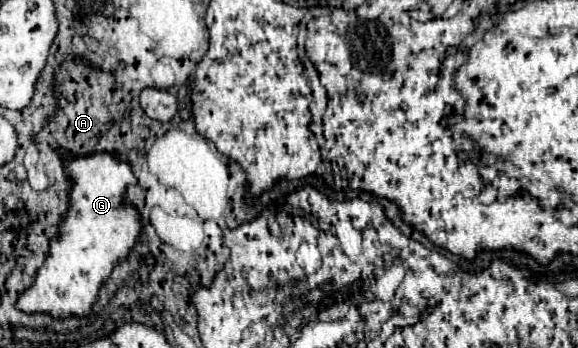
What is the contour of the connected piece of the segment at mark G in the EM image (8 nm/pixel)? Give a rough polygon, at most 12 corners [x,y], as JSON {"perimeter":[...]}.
{"perimeter":[[110,153],[64,159],[74,187],[60,237],[16,303],[90,315],[140,215]]}

